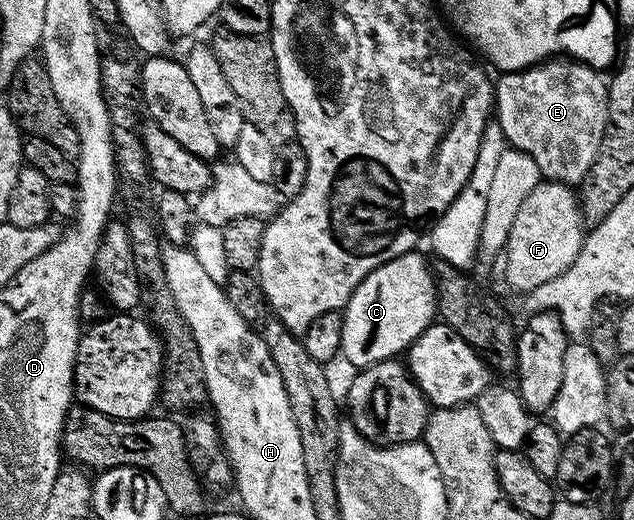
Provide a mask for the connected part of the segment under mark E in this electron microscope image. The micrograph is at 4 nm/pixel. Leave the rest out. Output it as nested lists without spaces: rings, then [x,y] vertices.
[[[553,57],[545,62],[537,63],[535,67],[528,67],[524,71],[506,71],[497,78],[494,83],[494,119],[500,124],[502,133],[508,147],[517,147],[522,153],[530,153],[530,157],[534,157],[541,176],[545,180],[553,183],[566,183],[569,185],[579,185],[584,182],[586,173],[590,169],[590,165],[594,165],[594,161],[598,157],[598,149],[602,145],[602,137],[606,133],[606,125],[608,124],[608,83],[606,82],[599,70],[594,67],[588,67],[584,63],[577,63],[575,59],[567,57]]]

